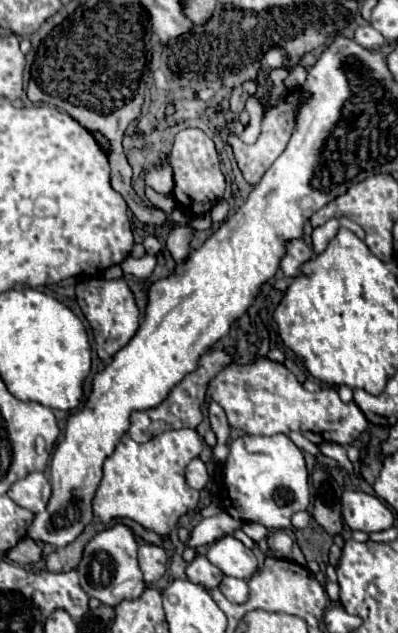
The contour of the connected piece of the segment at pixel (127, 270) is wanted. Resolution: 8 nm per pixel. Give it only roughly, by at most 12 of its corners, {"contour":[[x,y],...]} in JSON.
{"contour":[[128,256],[121,264],[124,274],[147,279],[156,265],[156,257]]}

